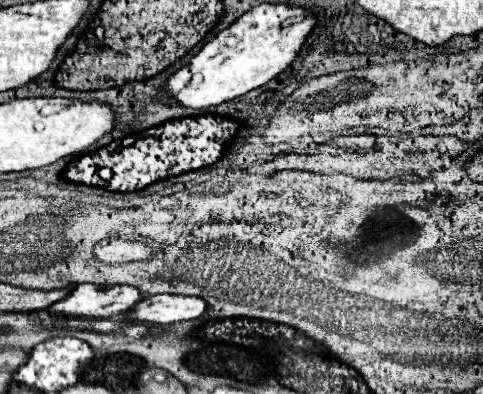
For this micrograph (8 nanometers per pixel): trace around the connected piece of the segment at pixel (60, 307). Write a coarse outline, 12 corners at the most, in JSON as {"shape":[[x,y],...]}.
{"shape":[[78,284],[48,312],[120,318],[146,296],[136,286]]}

